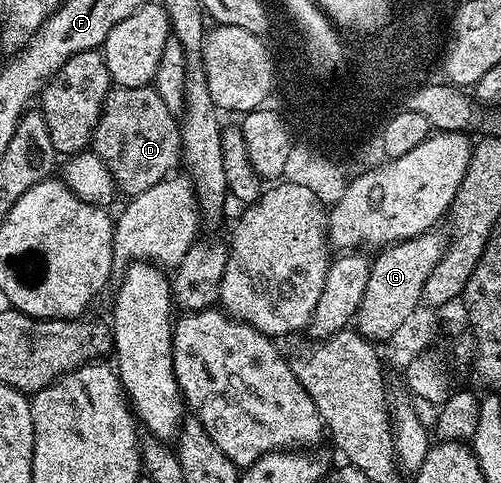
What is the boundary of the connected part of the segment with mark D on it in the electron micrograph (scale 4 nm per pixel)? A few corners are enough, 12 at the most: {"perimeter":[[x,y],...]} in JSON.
{"perimeter":[[152,85],[110,89],[92,153],[122,195],[181,160],[178,115]]}

